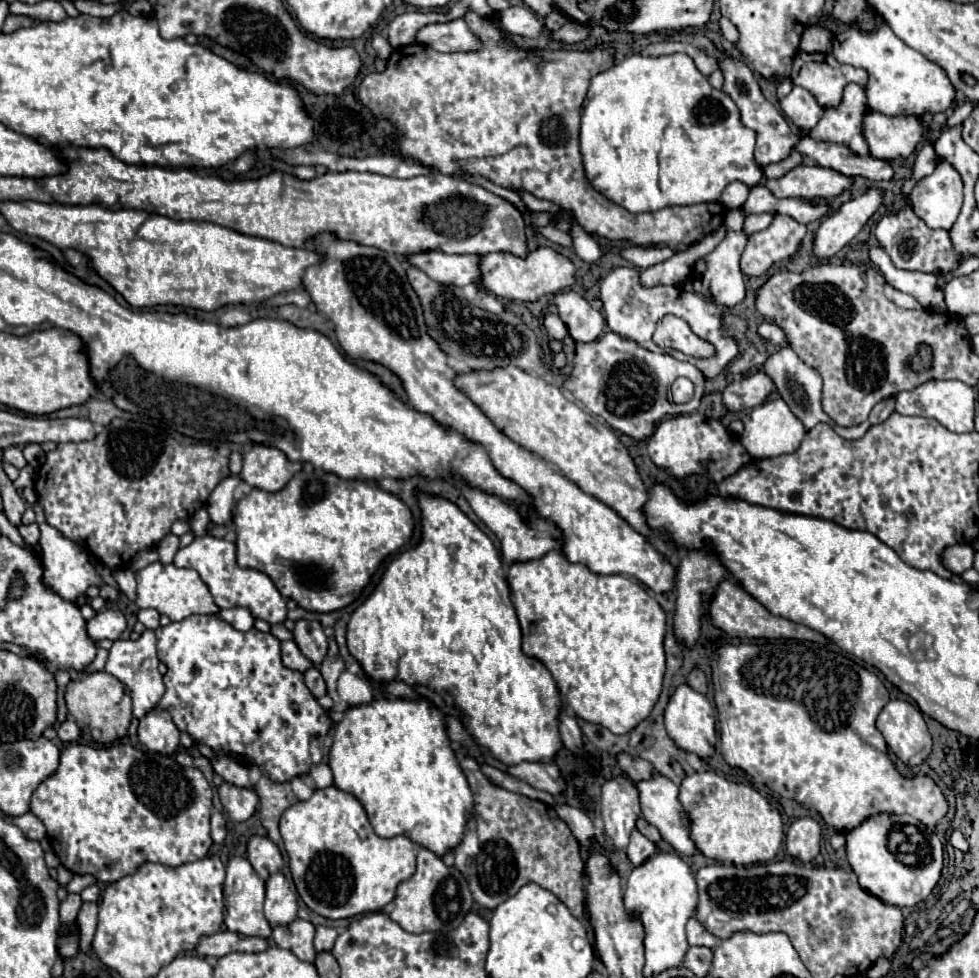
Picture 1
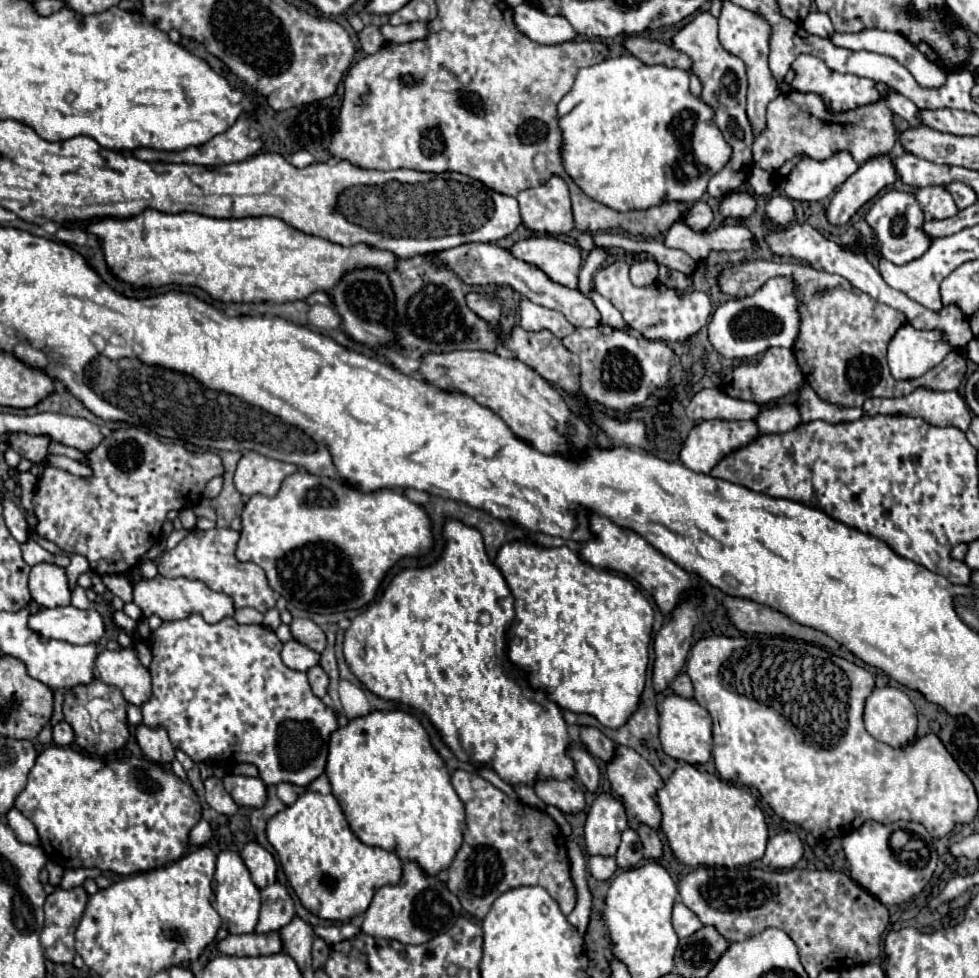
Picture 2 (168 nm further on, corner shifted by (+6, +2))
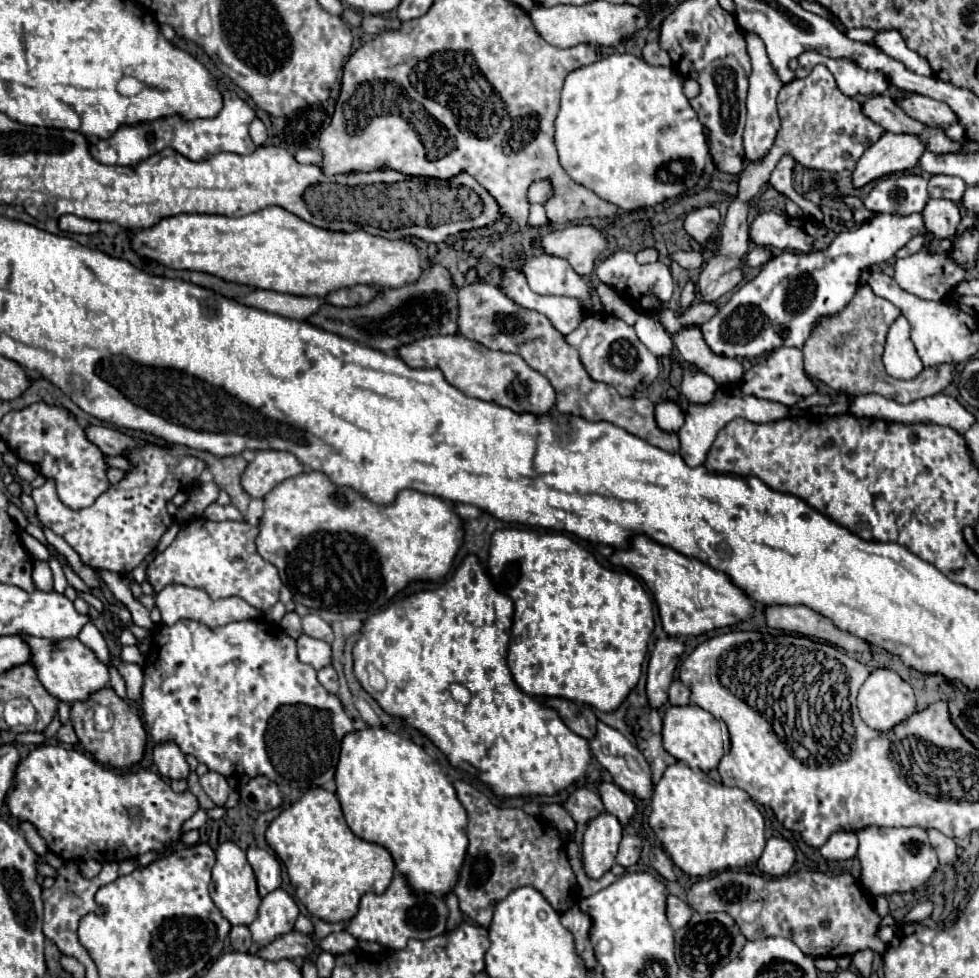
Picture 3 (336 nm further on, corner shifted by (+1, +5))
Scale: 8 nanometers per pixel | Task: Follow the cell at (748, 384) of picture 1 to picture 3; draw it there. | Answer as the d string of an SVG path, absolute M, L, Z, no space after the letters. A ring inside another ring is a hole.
M790 347L776 349L764 363L750 367L740 381L740 389L744 393L750 393L750 395L756 395L756 397L762 397L762 399L770 399L770 401L778 401L778 403L784 403L788 407L794 407L802 397L816 393L816 385L804 373L802 351L790 349Z

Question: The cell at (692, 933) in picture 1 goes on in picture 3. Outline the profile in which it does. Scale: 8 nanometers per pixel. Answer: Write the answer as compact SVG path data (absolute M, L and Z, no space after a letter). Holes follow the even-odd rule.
M676 895L666 897L666 917L668 917L668 923L674 931L682 929L682 925L686 925L686 921L690 921L692 913L694 911L690 909L690 905L686 901L678 899Z

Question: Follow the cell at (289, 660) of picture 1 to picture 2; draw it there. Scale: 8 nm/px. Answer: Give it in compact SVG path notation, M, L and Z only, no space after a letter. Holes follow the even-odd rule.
M289 640L289 642L283 644L281 658L283 658L283 662L289 668L299 670L299 672L307 672L309 668L313 668L313 666L319 664L319 654L313 652L313 650L309 650L309 648L305 648L297 640Z

